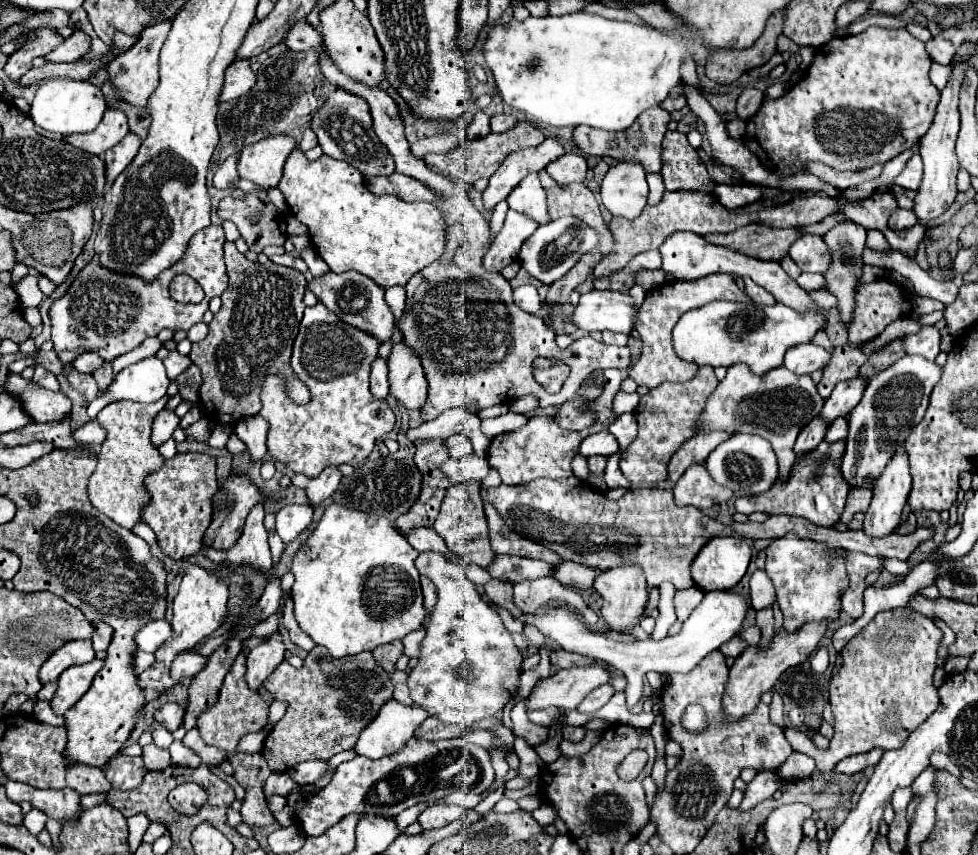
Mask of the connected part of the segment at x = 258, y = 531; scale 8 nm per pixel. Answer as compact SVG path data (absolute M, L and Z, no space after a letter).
M256 504L248 518L240 540L229 550L202 549L196 556L206 557L214 562L228 560L234 564L250 564L260 570L268 570L272 564L268 532L264 528L264 506Z

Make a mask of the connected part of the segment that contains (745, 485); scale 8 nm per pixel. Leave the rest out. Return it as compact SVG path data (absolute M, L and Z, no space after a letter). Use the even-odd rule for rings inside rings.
M734 434L730 440L722 442L708 456L706 468L718 484L732 488L738 496L762 494L772 486L772 480L778 476L778 460L774 450L770 448L770 442L754 434ZM742 456L748 456L750 460L742 460Z

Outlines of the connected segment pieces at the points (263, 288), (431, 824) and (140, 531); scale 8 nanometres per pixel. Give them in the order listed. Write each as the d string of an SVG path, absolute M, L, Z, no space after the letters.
M234 242L224 244L224 260L230 284L222 294L222 308L208 324L208 336L194 342L188 356L202 372L200 398L204 416L216 424L234 426L238 420L260 412L262 380L266 380L268 374L284 378L286 394L294 404L306 404L310 400L308 386L300 382L290 368L294 336L298 336L304 316L302 296L306 278L304 274L274 262L250 262L236 250Z
M432 804L428 806L420 816L418 822L422 824L424 830L432 828L442 828L454 820L458 820L464 814L462 806L444 806L444 804Z
M139 522L131 530L134 534L140 536L140 538L146 540L150 545L158 544L154 531L144 522Z

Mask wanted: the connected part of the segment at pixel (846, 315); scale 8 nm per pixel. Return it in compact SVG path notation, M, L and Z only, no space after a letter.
M844 222L840 226L834 226L830 232L826 232L824 242L830 248L832 258L834 258L834 264L824 274L826 288L840 300L838 308L842 312L842 320L848 324L852 318L852 308L854 308L854 290L860 286L858 278L862 272L862 250L864 250L864 242L866 242L866 230L854 222Z

